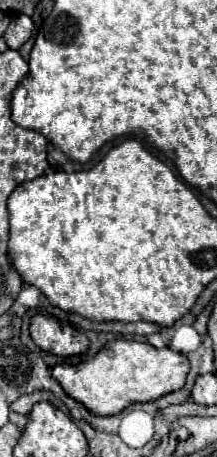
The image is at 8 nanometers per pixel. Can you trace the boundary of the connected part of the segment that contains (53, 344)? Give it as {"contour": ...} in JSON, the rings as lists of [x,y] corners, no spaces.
{"contour":[[[35,313],[31,319],[31,339],[37,347],[51,351],[61,357],[85,353],[89,347],[89,339],[83,331],[59,323],[55,317],[47,317],[43,313]]]}

